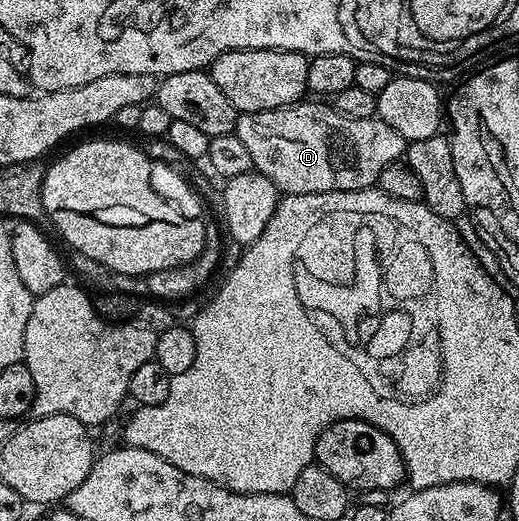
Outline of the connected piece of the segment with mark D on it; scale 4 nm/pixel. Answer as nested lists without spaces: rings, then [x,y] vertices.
[[[303,100],[275,110],[239,113],[234,133],[252,155],[254,170],[268,176],[283,195],[373,187],[380,172],[399,161],[408,145],[396,128],[388,128],[377,116],[352,120],[352,116],[344,116],[322,100]]]

